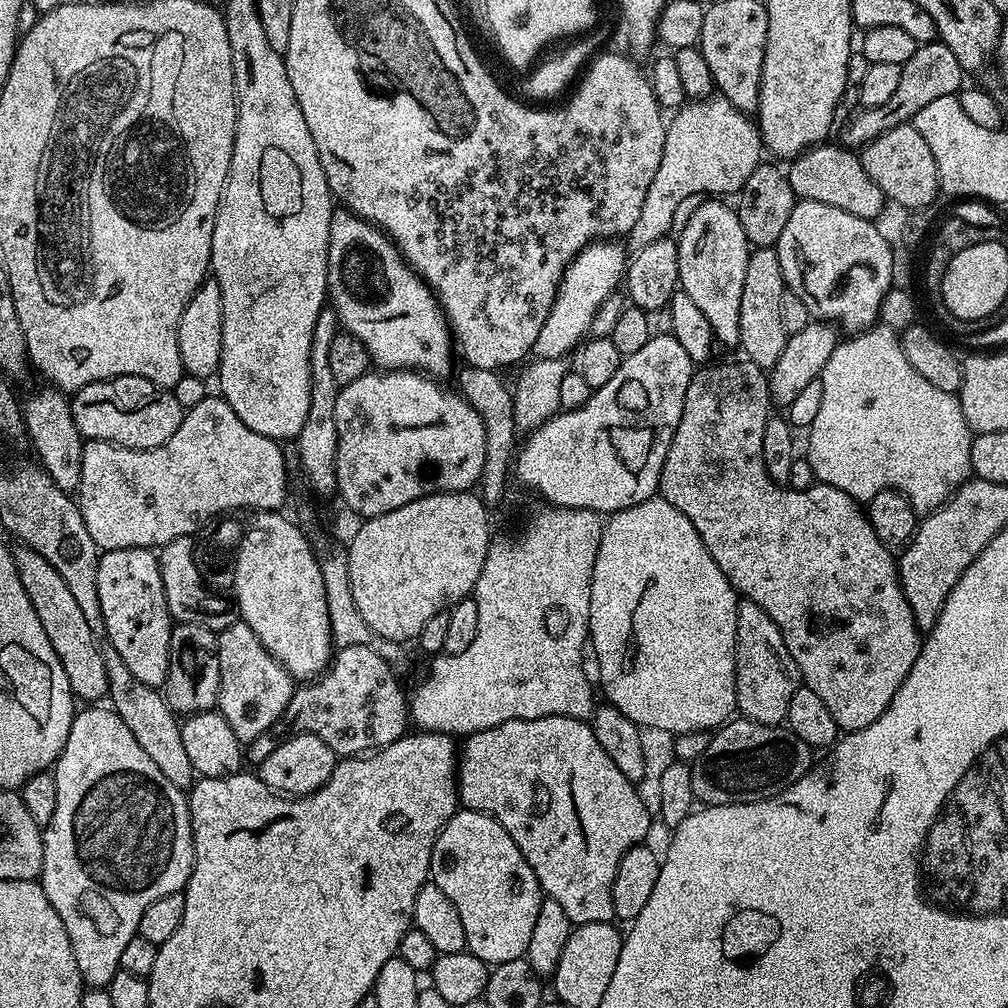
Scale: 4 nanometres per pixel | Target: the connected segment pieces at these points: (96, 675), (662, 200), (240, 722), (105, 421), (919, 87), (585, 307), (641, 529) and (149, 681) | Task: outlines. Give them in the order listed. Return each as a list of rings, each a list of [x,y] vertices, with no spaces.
[[[20,546],[15,549],[14,555],[22,590],[26,590],[26,598],[30,598],[30,606],[34,606],[38,622],[42,622],[42,630],[46,630],[46,638],[50,638],[50,646],[54,646],[58,662],[62,662],[62,670],[66,670],[73,697],[80,699],[81,696],[84,702],[103,701],[108,695],[106,666],[102,663],[94,634],[90,634],[90,625],[82,615],[82,606],[78,606],[66,582],[62,582],[62,574],[58,574],[58,570],[54,570],[42,554],[33,548]]]
[[[713,94],[694,100],[679,109],[669,121],[666,132],[666,143],[662,150],[661,163],[646,190],[645,201],[642,202],[641,213],[637,221],[628,231],[627,247],[631,251],[648,246],[661,240],[673,231],[674,213],[683,199],[690,196],[727,196],[737,195],[746,179],[750,178],[757,166],[762,162],[760,154],[764,152],[763,141],[760,139],[757,125],[745,114],[738,111],[729,100],[721,94]]]
[[[242,622],[223,628],[214,640],[214,651],[220,667],[220,702],[218,711],[230,722],[230,730],[241,742],[258,738],[286,710],[294,691],[294,678],[258,642],[258,634]]]
[[[116,376],[112,380],[99,380],[93,384],[87,384],[79,388],[70,400],[74,426],[78,426],[81,436],[85,441],[105,440],[116,444],[119,448],[153,448],[162,446],[174,430],[184,420],[186,409],[178,406],[178,398],[174,398],[167,388],[159,388],[157,384],[151,384],[146,378],[137,376]]]
[[[939,42],[919,45],[916,53],[907,62],[901,64],[900,69],[902,70],[902,78],[887,102],[882,102],[882,106],[874,106],[873,108],[861,107],[860,112],[854,113],[845,122],[844,129],[841,130],[840,137],[838,137],[839,143],[843,147],[859,150],[874,138],[881,136],[886,130],[899,124],[909,123],[913,116],[930,102],[947,95],[955,96],[965,87],[966,74],[962,70],[962,66],[958,66],[958,58],[954,58],[950,46]]]
[[[593,242],[584,247],[568,263],[568,268],[560,279],[554,306],[550,306],[550,314],[546,322],[542,322],[542,330],[538,330],[538,338],[534,338],[531,355],[537,360],[567,357],[567,352],[572,347],[575,349],[589,335],[602,302],[621,287],[625,276],[626,248],[623,243]]]
[[[653,498],[638,506],[630,506],[621,512],[611,513],[604,524],[602,542],[598,546],[598,558],[594,562],[594,574],[590,586],[590,618],[588,634],[590,652],[596,655],[596,664],[600,667],[600,684],[604,687],[603,699],[614,705],[626,718],[630,718],[641,729],[657,728],[660,732],[702,732],[721,727],[737,711],[736,707],[736,605],[738,593],[732,583],[722,574],[718,562],[706,550],[698,530],[670,502],[662,498]]]
[[[151,548],[107,550],[98,562],[98,602],[106,622],[108,641],[122,654],[130,674],[146,686],[160,688],[170,666],[170,638],[174,621],[166,606],[157,553]]]

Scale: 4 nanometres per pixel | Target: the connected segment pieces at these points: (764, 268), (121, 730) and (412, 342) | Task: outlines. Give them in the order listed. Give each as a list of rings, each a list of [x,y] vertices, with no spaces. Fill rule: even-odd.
[[[775,247],[756,248],[749,255],[746,266],[746,282],[742,282],[742,306],[738,314],[738,330],[740,331],[739,351],[750,362],[758,367],[771,370],[774,362],[778,362],[778,354],[788,341],[788,332],[782,330],[780,320],[780,307],[782,294],[786,290],[782,266],[778,262],[778,254]]]
[[[84,706],[72,717],[70,734],[66,738],[66,746],[60,751],[60,756],[54,765],[54,775],[58,786],[58,806],[54,806],[54,818],[43,829],[44,849],[42,850],[42,870],[38,883],[50,898],[50,906],[58,910],[58,918],[62,918],[62,926],[66,926],[66,934],[70,938],[70,946],[74,950],[74,962],[78,962],[80,978],[88,988],[107,988],[110,978],[120,971],[122,950],[140,931],[142,914],[150,902],[158,902],[158,898],[166,898],[166,894],[183,892],[188,884],[194,862],[194,846],[192,845],[192,819],[188,813],[188,797],[174,782],[169,782],[163,776],[162,770],[154,766],[154,761],[148,757],[146,750],[138,746],[134,734],[130,734],[126,722],[118,718],[118,714],[108,706]]]
[[[347,210],[333,211],[328,243],[327,303],[336,311],[343,331],[366,346],[371,363],[380,370],[415,370],[433,378],[451,377],[454,372],[454,341],[448,318],[436,293],[404,259],[400,249],[375,224]]]

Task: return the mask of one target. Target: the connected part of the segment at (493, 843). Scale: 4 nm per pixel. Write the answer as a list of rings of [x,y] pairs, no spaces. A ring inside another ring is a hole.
[[[457,810],[436,835],[428,867],[431,883],[436,884],[438,890],[442,890],[442,894],[446,894],[446,898],[450,898],[458,909],[462,927],[466,930],[467,951],[473,952],[489,966],[508,963],[527,953],[542,899],[540,883],[534,870],[530,870],[530,862],[522,858],[522,850],[518,850],[514,838],[510,838],[495,818],[481,812]]]

